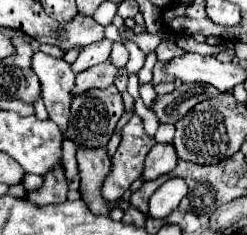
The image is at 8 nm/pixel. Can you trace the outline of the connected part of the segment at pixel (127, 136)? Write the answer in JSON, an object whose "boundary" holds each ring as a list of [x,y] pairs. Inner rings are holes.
{"boundary":[[[133,116],[121,132],[121,144],[111,160],[113,168],[103,182],[103,194],[109,202],[119,202],[129,186],[143,174],[145,158],[153,144],[155,140],[143,130],[143,120]]]}

